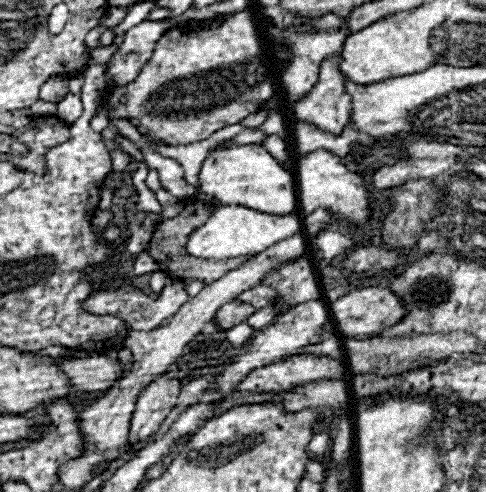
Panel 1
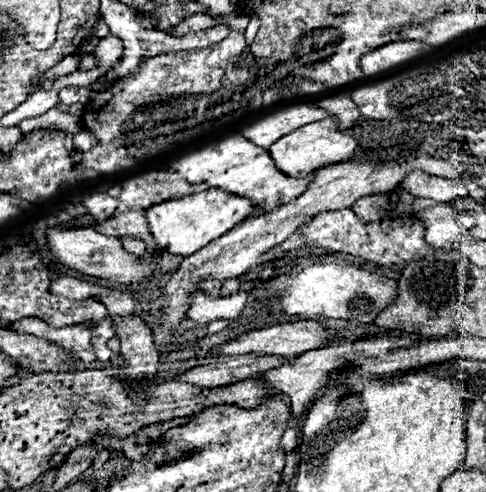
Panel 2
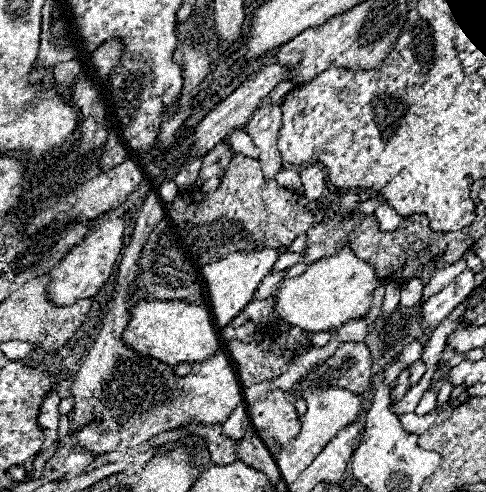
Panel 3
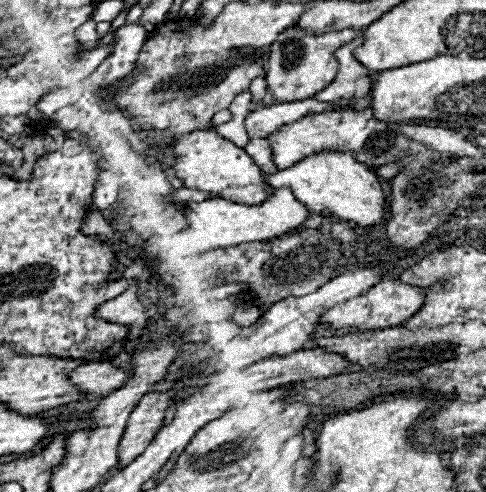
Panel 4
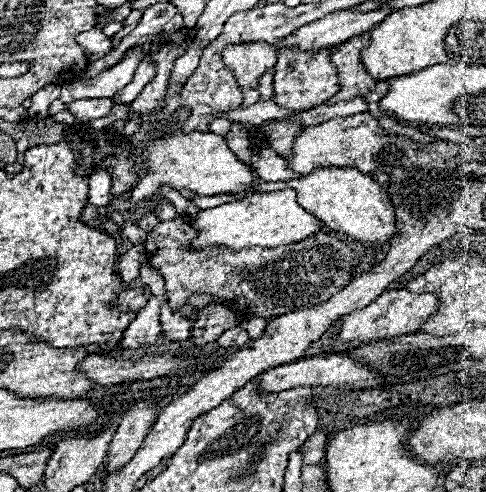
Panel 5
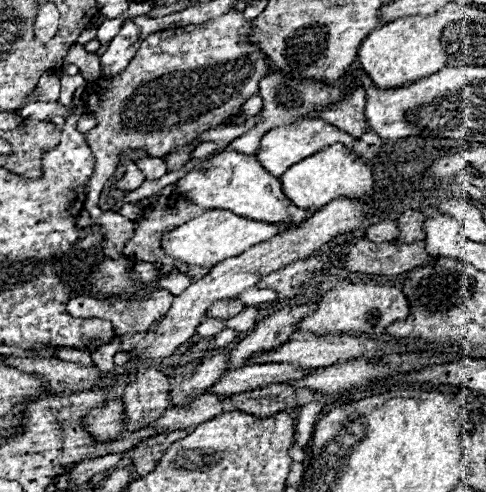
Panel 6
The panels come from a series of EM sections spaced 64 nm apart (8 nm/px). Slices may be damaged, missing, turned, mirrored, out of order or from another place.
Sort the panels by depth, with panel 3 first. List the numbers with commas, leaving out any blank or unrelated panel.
3, 5, 4, 1, 6, 2

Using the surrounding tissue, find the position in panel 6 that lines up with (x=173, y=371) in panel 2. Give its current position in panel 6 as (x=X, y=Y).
(x=178, y=383)

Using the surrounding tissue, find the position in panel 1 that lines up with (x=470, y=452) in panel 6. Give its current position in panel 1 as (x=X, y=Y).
(x=455, y=454)

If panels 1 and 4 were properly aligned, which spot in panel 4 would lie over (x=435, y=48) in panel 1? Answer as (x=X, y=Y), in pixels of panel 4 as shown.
(x=446, y=39)

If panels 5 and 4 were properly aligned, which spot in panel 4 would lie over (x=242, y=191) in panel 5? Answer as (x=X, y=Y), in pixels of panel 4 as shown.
(x=239, y=184)

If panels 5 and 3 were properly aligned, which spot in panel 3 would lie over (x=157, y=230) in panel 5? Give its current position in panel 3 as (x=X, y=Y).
(x=307, y=220)

